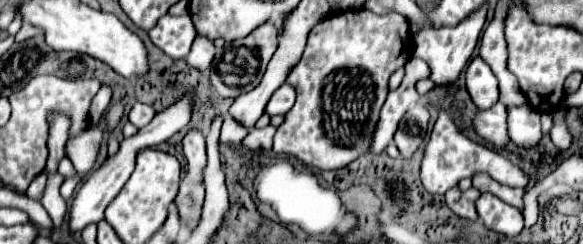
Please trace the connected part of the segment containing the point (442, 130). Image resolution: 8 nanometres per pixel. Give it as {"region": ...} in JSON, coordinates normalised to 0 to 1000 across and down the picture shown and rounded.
{"region":[[[751,451],[751,492],[744,508],[744,533],[738,549],[738,574],[727,607],[727,648],[724,648],[724,754],[734,787],[741,795],[765,795],[772,770],[779,770],[792,730],[810,730],[816,713],[837,713],[840,730],[847,730],[858,754],[868,762],[885,762],[885,770],[899,770],[906,754],[906,721],[885,689],[882,672],[875,672],[875,656],[868,656],[864,639],[851,631],[847,615],[810,582],[803,557],[792,549],[792,533],[779,508],[772,459],[765,451]]]}

